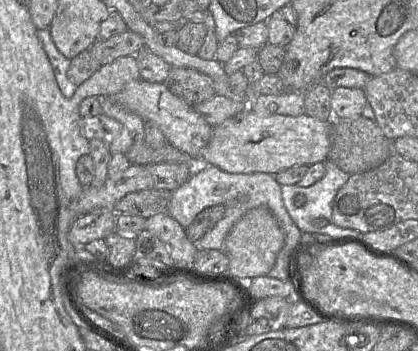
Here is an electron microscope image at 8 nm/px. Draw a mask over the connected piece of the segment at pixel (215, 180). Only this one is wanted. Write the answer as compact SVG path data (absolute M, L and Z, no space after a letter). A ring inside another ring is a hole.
M195 163L195 169L190 178L172 191L167 213L186 229L202 210L215 205L225 207L224 216L211 230L193 242L198 251L208 249L224 250L225 238L238 220L254 208L266 207L279 223L285 238L284 246L277 255L276 263L267 276L282 281L296 276L298 257L295 257L291 251L301 240L301 230L285 208L281 185L277 183L274 175L260 172L248 174L229 173L211 164Z

